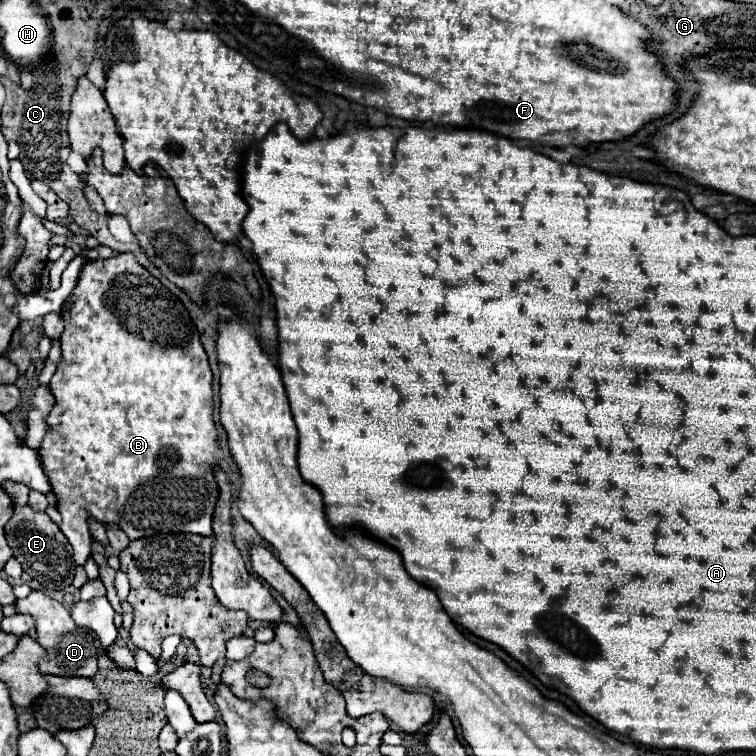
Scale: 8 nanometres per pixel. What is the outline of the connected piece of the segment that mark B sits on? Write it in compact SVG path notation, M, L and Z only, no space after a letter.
M118 254L112 258L98 258L88 260L78 276L78 284L66 300L62 310L64 318L64 332L60 336L62 344L62 360L58 362L58 370L54 372L48 388L54 396L54 406L44 418L48 424L48 432L38 448L44 474L50 480L52 492L58 498L58 512L62 514L60 530L68 538L70 546L74 548L74 562L84 566L90 556L90 536L88 536L88 518L94 518L106 526L118 526L126 532L130 540L148 538L162 532L192 532L200 536L212 536L212 512L218 500L218 484L214 482L212 468L216 466L214 450L216 450L216 436L218 430L214 426L214 402L212 402L212 370L208 366L206 352L200 344L200 336L196 326L192 324L186 308L182 302L170 294L170 290L156 280L146 268L142 268L132 254Z

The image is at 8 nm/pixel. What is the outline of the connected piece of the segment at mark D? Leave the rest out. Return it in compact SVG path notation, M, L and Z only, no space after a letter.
M30 592L26 598L14 602L16 612L30 614L34 618L38 642L46 650L46 656L40 660L38 668L42 674L54 674L54 676L92 676L96 668L96 656L104 652L94 632L88 632L86 628L80 628L70 618L68 608L64 608L60 602L44 596L42 592Z

